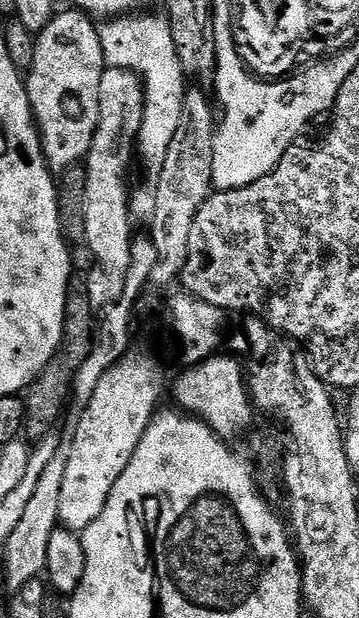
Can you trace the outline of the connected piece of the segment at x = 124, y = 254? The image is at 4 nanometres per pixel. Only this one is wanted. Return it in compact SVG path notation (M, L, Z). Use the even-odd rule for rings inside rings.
M108 68L98 82L98 126L90 146L86 170L86 248L92 251L96 265L87 269L86 283L90 306L107 310L122 298L126 290L126 274L132 265L134 221L129 212L130 185L124 181L128 167L134 162L134 145L143 122L144 84L141 77L125 69Z

